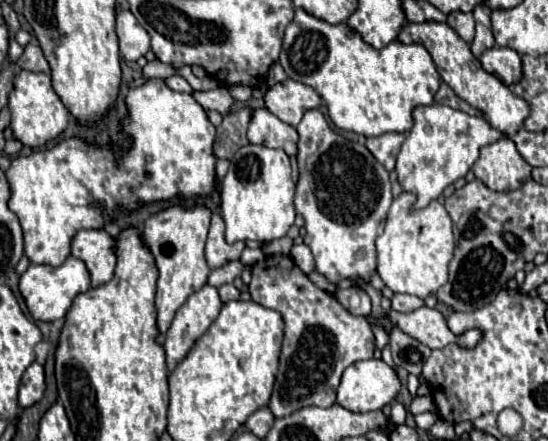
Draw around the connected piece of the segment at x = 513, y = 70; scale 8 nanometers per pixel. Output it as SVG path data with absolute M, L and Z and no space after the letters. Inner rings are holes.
M491 47L481 55L479 61L487 73L497 75L505 85L521 81L521 55L513 49Z

